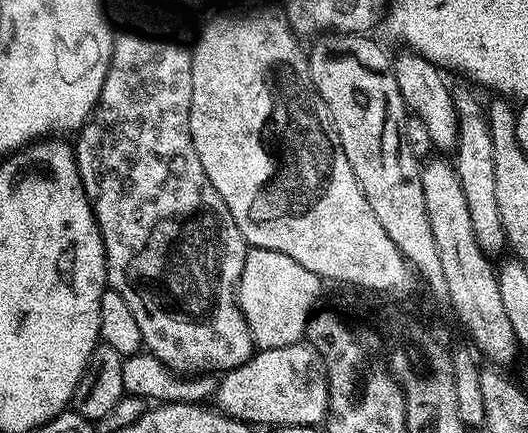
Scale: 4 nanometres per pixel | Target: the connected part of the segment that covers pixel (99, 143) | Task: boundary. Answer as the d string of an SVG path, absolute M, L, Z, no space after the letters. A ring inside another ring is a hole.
M128 31L112 42L112 58L98 95L98 103L92 109L92 116L78 130L74 141L76 170L80 173L80 187L92 205L92 214L96 216L96 226L100 228L100 238L104 244L104 262L106 263L106 281L111 289L118 291L122 299L134 311L134 320L142 331L144 349L162 362L165 368L176 375L195 375L201 371L227 371L246 363L254 354L250 327L236 304L236 285L240 282L244 257L249 246L238 231L222 195L214 191L214 183L206 179L202 171L202 162L194 151L190 139L190 95L192 94L192 54L186 48L172 41L155 41L152 37L139 37L139 32Z

